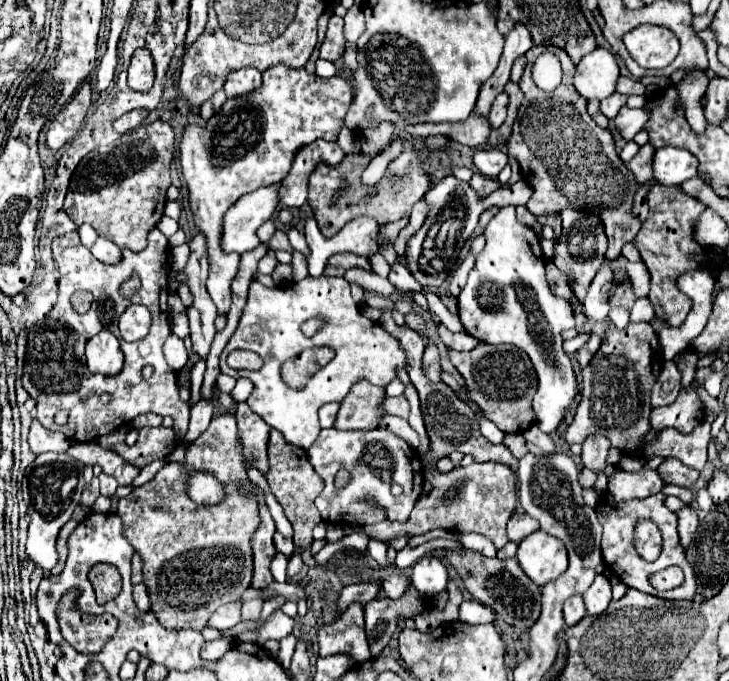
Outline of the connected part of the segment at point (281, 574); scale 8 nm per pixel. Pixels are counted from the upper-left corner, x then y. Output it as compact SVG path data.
M276 553L270 564L273 578L277 582L286 581L287 558L282 553Z

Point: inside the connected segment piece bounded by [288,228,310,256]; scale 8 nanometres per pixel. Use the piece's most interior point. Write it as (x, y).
(297, 239)

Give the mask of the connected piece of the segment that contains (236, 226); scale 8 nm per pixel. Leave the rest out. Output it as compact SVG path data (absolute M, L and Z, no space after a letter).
M270 184L258 188L250 194L244 194L224 216L224 234L222 248L224 252L248 252L254 250L260 240L256 230L272 218L278 208L280 184Z

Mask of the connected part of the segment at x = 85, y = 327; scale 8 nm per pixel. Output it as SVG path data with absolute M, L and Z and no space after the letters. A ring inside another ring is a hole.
M154 228L148 234L148 246L134 254L132 250L122 250L122 260L118 264L104 264L96 260L86 246L82 246L78 232L68 232L64 236L54 238L52 242L54 260L60 268L60 292L58 302L48 312L48 316L34 324L28 334L28 350L26 364L22 374L22 384L26 392L36 400L36 418L48 430L58 430L66 434L72 442L86 442L98 436L110 434L120 426L132 422L136 416L154 412L170 416L176 426L176 438L184 444L190 420L190 404L178 398L178 378L176 372L166 364L162 354L164 340L170 334L170 312L168 312L168 240L166 236ZM132 274L140 278L140 290L132 296L122 296L120 286ZM76 290L90 290L94 296L92 308L86 314L76 314L70 304L70 296ZM128 304L144 304L152 314L152 326L144 340L140 342L122 342L124 352L124 372L116 376L88 374L84 346L86 342L102 330L110 330L118 336L118 318L128 308ZM144 366L152 366L154 374L150 378L142 378L140 370ZM100 394L110 394L110 402L104 404ZM58 410L68 410L70 420L66 426L58 426L54 422L54 414Z

